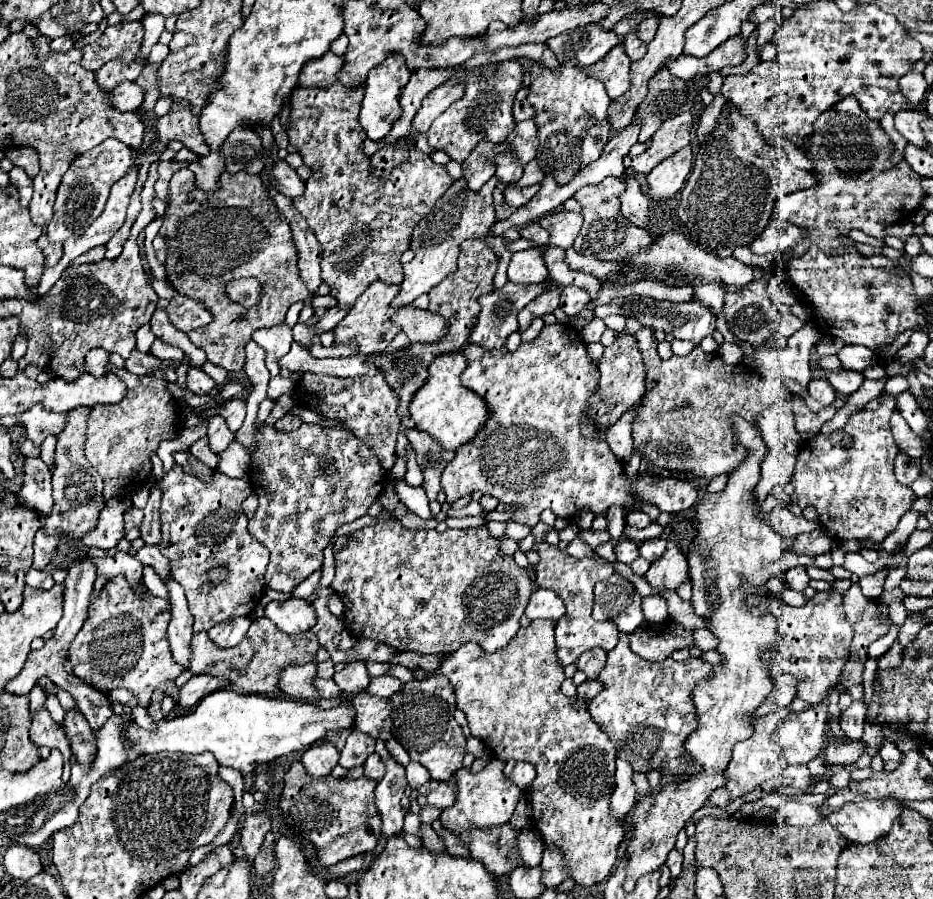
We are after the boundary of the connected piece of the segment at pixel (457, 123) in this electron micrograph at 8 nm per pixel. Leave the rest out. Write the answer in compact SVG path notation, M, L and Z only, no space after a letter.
M507 60L495 66L453 70L451 80L461 80L465 86L465 94L463 98L453 102L453 106L449 106L441 116L435 118L433 126L427 132L427 140L433 150L441 150L451 160L463 162L479 142L505 142L507 136L513 132L515 120L511 114L511 106L517 90L521 88L523 68L517 60Z

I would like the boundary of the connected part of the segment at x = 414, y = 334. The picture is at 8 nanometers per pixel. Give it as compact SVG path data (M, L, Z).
M411 304L399 308L391 322L397 324L413 344L433 344L447 332L447 320L443 316L429 310L419 310Z

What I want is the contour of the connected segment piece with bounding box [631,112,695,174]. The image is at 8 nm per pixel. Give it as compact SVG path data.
M683 112L665 120L653 134L649 148L631 160L631 168L641 174L649 174L661 160L669 158L677 150L685 148L693 138L693 112Z

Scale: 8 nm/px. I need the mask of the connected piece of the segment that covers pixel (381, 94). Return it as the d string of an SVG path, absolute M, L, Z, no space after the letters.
M389 54L389 58L377 66L367 84L365 84L365 98L361 104L361 112L359 112L359 124L365 130L367 138L373 142L383 142L385 136L391 132L393 124L401 118L401 106L399 106L399 94L403 90L403 86L409 82L411 71L407 68L403 56L399 54Z

